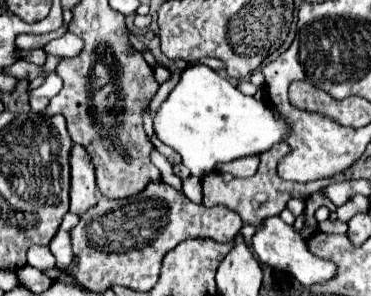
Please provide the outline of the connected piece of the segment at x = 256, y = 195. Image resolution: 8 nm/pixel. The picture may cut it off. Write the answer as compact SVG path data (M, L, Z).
M276 143L270 151L264 151L262 157L260 157L260 167L258 167L256 175L252 175L248 179L232 179L230 183L224 183L222 181L222 175L216 173L216 171L204 175L202 177L202 193L204 193L202 203L206 207L212 207L212 205L222 203L222 205L230 207L232 211L236 211L242 217L244 223L254 225L254 227L260 227L266 217L278 215L286 207L288 199L292 199L292 197L306 199L306 195L314 193L312 191L314 189L312 183L292 183L292 181L278 179L276 165L278 165L280 157L284 157L286 153L288 153L288 145L286 143Z

